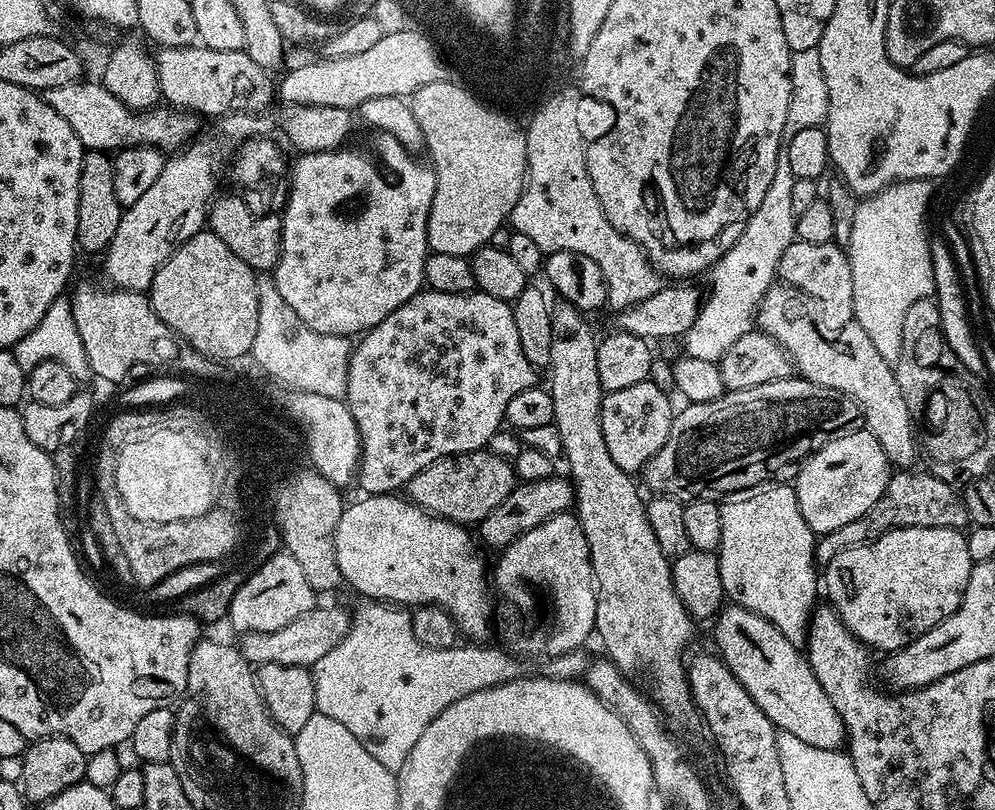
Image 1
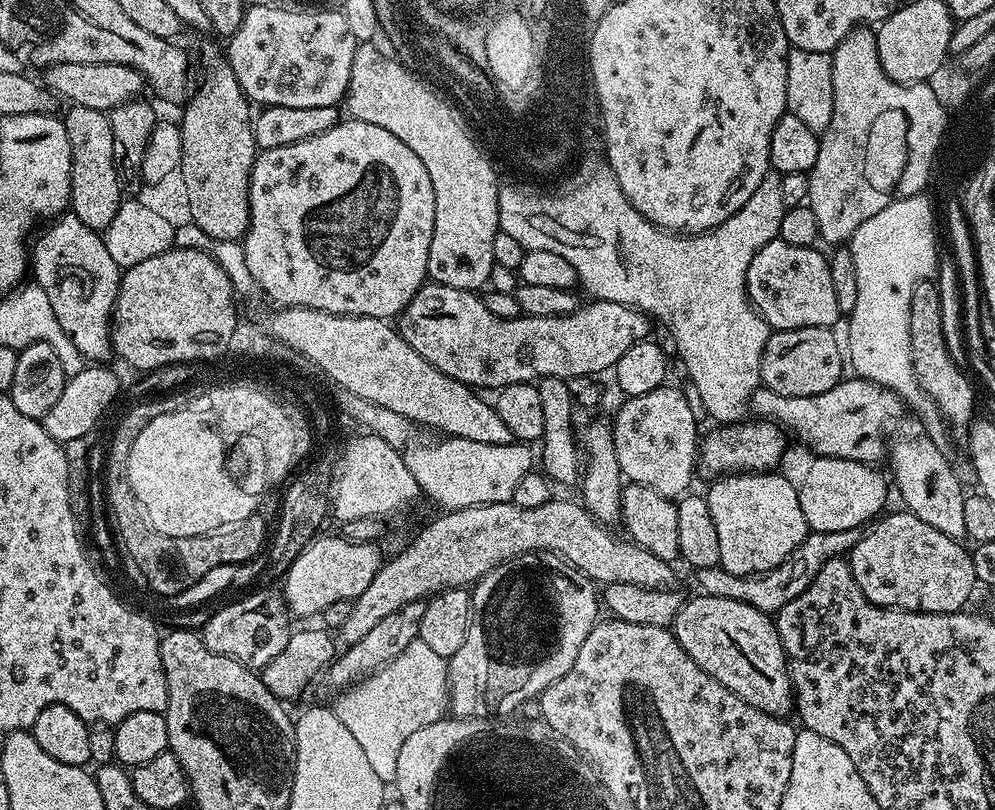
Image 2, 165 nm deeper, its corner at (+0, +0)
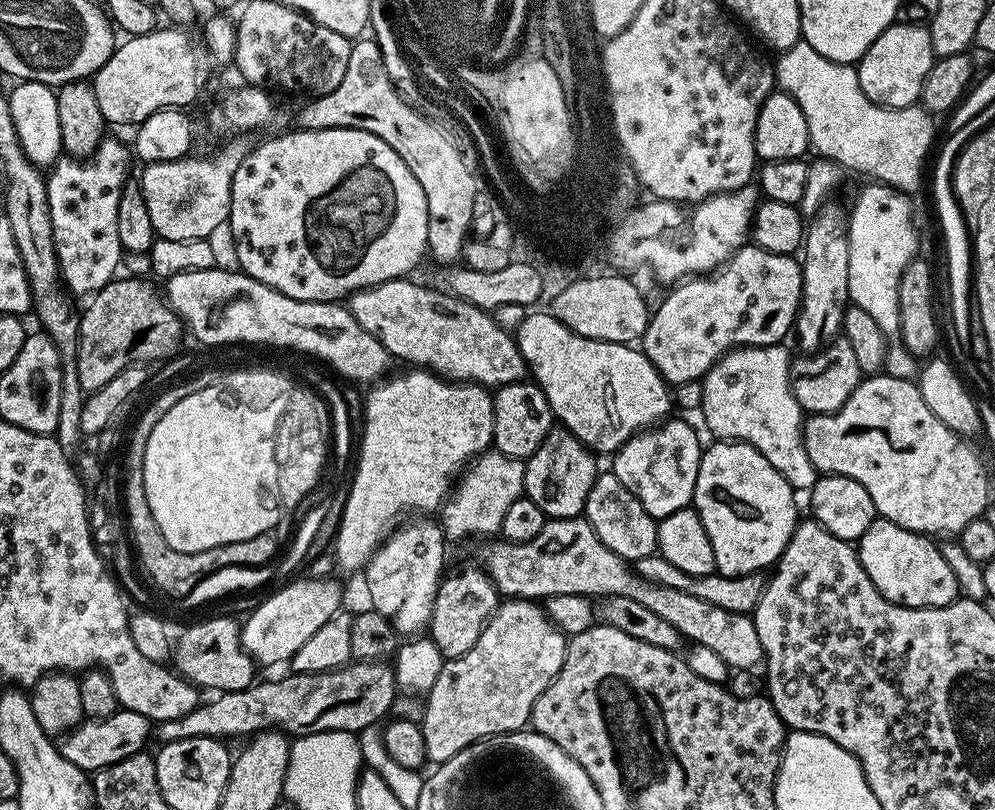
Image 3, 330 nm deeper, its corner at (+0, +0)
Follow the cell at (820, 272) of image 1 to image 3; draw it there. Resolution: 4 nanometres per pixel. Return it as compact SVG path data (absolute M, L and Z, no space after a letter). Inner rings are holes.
M749 242L713 272L683 281L679 287L667 293L665 301L648 317L642 337L642 351L646 358L650 358L669 385L675 386L695 380L703 381L708 371L733 348L765 348L781 343L785 339L783 336L793 331L796 315L800 312L804 281L800 265L801 261L795 255L774 254Z

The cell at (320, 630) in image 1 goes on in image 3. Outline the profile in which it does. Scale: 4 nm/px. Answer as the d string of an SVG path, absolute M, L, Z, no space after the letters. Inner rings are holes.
M583 515L561 520L547 519L541 532L536 537L530 538L529 541L499 543L492 544L485 550L482 567L496 584L496 591L500 593L501 597L525 598L537 602L558 594L578 594L589 598L606 596L634 598L634 602L642 602L642 606L646 606L646 610L654 610L654 614L658 614L658 618L670 622L678 629L685 641L710 646L710 650L714 650L714 654L718 654L718 658L722 658L722 662L726 662L729 669L752 668L756 663L764 660L762 642L758 642L758 630L754 626L751 615L722 610L719 606L711 605L710 602L702 601L702 599L683 593L681 590L648 581L646 577L639 575L629 561L614 554L614 550L610 550L610 546L606 546L602 542L602 538L598 538L598 534L594 534L590 522L584 519Z

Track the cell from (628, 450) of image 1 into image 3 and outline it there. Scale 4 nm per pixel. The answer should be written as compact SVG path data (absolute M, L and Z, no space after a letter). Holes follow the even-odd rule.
M672 419L637 432L611 457L610 471L646 506L646 514L657 521L692 504L702 455L699 434L686 421Z

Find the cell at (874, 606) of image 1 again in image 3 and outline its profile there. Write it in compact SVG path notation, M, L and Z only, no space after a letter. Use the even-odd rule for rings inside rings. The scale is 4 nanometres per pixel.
M878 518L870 526L870 530L860 536L858 551L866 574L870 574L870 582L874 582L876 589L892 604L901 604L907 608L937 608L957 599L960 587L954 578L954 570L950 570L950 562L946 562L946 558L940 553L940 544L935 539Z

